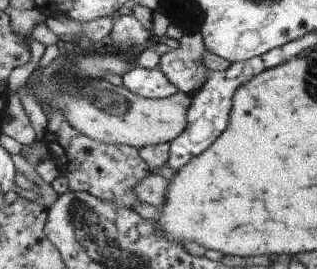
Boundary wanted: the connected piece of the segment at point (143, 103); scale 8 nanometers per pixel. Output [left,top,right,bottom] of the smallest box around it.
[20,71,191,148]

